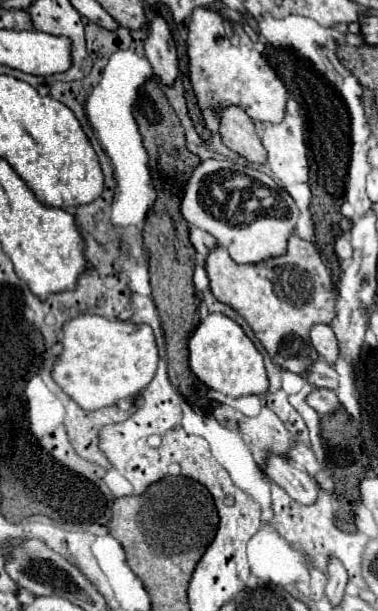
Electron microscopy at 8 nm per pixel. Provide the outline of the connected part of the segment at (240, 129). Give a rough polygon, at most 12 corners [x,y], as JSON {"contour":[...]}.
{"contour":[[241,107],[219,109],[221,141],[263,165],[265,147]]}

